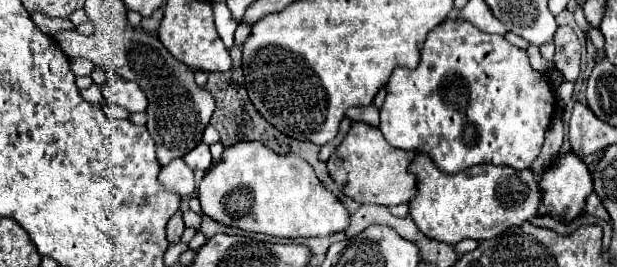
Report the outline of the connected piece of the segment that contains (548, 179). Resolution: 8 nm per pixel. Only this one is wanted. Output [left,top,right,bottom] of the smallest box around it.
[539,153,593,223]

